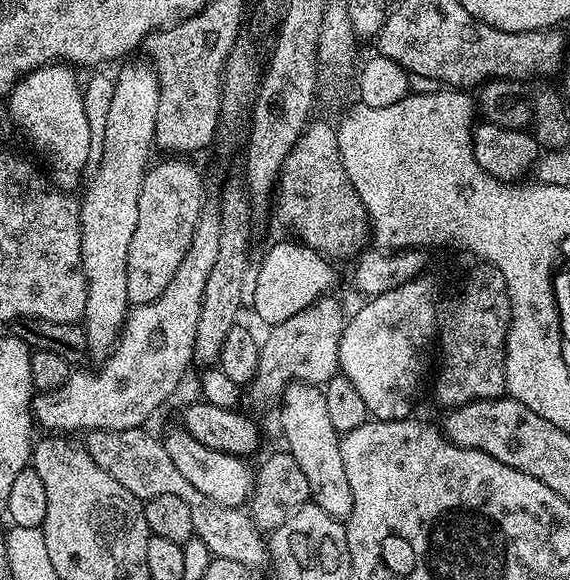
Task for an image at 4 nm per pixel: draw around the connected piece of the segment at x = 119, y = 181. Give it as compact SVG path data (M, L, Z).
M151 62L128 63L120 72L115 72L114 97L110 97L110 110L106 112L106 137L102 145L102 153L94 170L92 180L83 188L84 196L79 196L80 232L82 233L82 265L84 276L88 282L86 307L82 326L88 338L88 349L91 358L103 360L112 351L120 328L124 325L124 317L130 310L126 293L126 257L130 249L130 237L134 237L134 225L138 225L138 193L142 189L144 172L150 166L148 154L154 151L156 141L156 122L158 121L158 97L160 86L156 71Z

